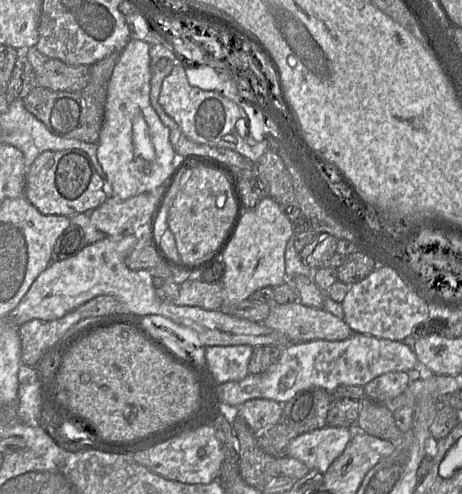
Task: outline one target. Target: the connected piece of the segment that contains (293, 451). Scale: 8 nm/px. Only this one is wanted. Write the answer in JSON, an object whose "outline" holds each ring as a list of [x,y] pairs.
{"outline":[[[325,426],[292,440],[287,455],[303,462],[309,470],[326,471],[343,453],[351,437],[349,427]]]}

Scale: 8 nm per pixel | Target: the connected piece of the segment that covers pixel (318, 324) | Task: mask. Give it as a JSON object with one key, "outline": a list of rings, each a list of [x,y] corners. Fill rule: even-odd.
{"outline":[[[300,302],[271,306],[265,326],[280,332],[290,343],[310,340],[343,340],[354,334],[344,321],[326,311]]]}

